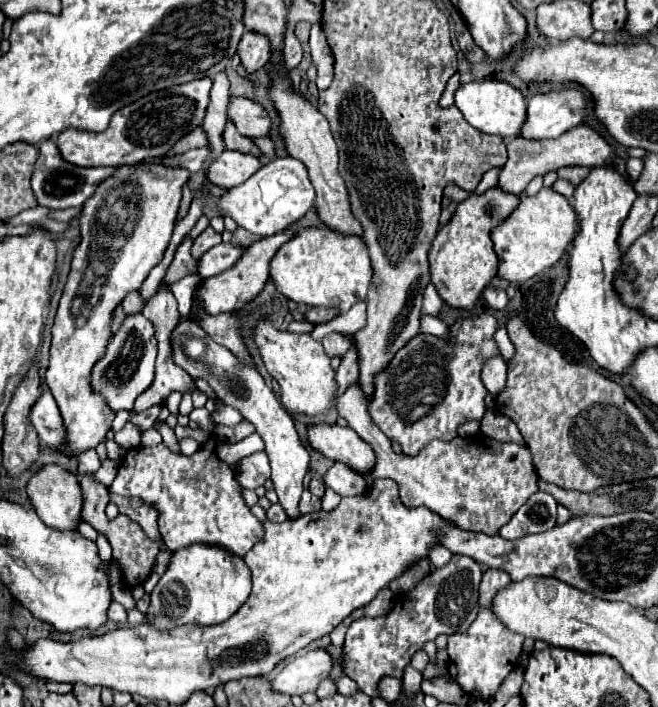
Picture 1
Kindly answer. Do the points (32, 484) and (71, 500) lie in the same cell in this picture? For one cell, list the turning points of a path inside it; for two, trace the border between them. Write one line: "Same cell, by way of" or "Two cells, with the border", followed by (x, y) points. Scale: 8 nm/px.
Same cell, by way of (67, 490)

